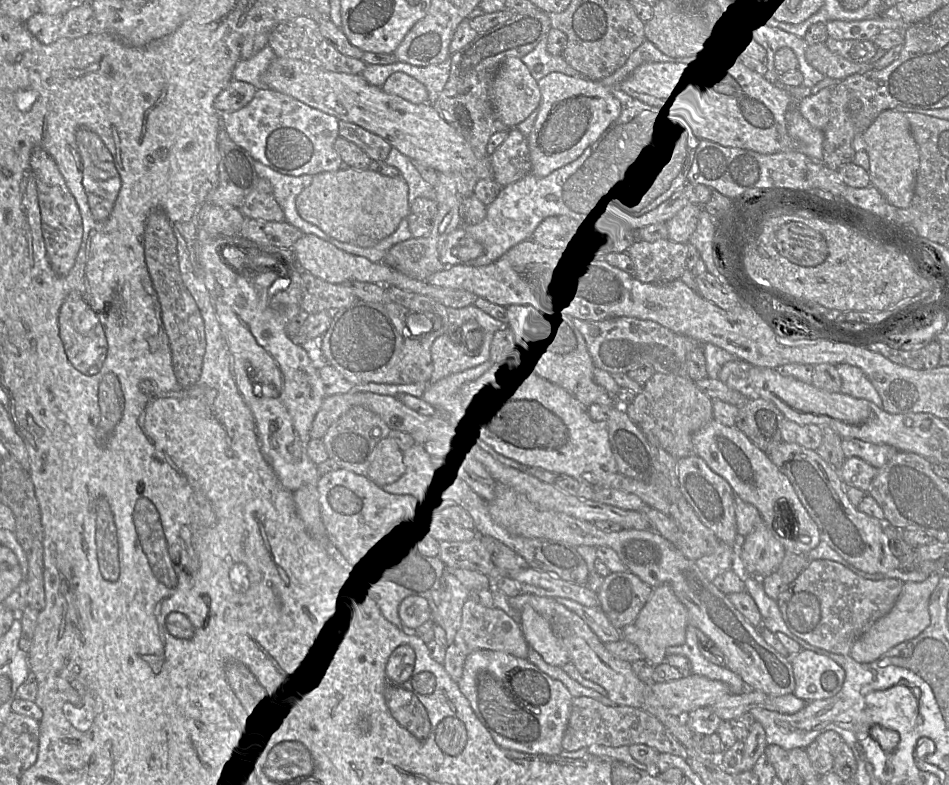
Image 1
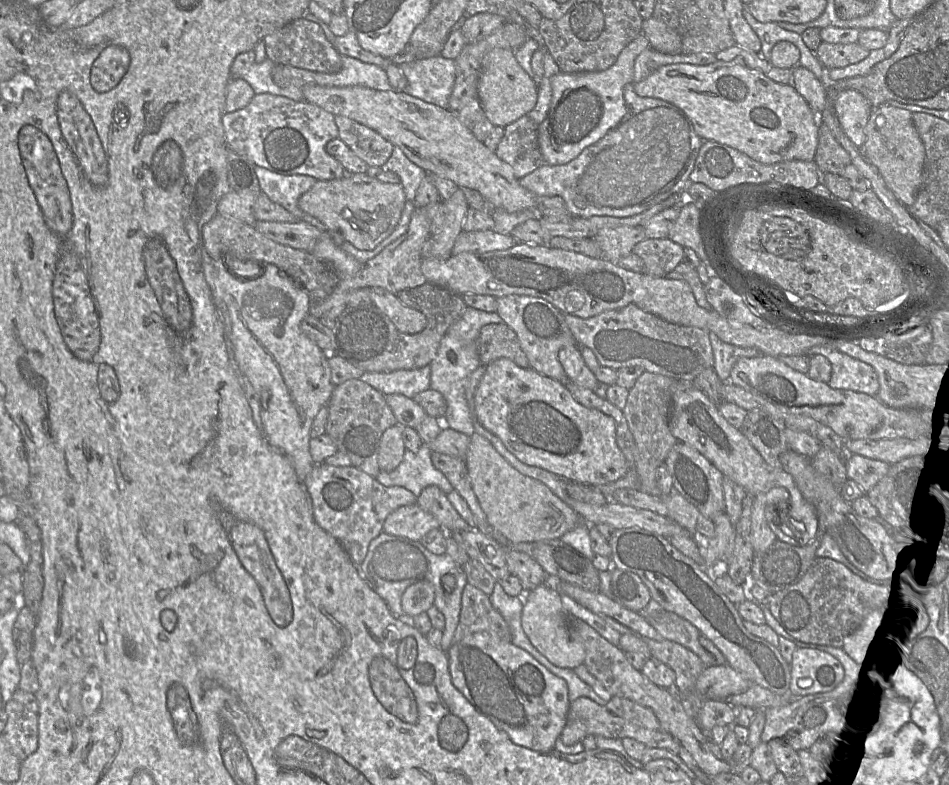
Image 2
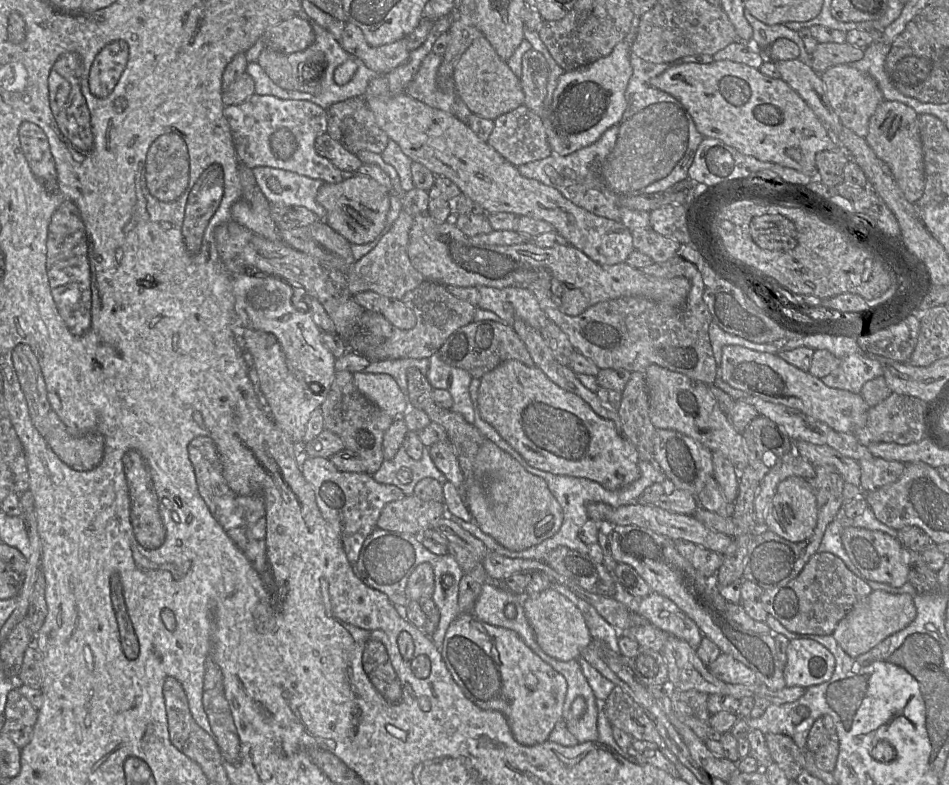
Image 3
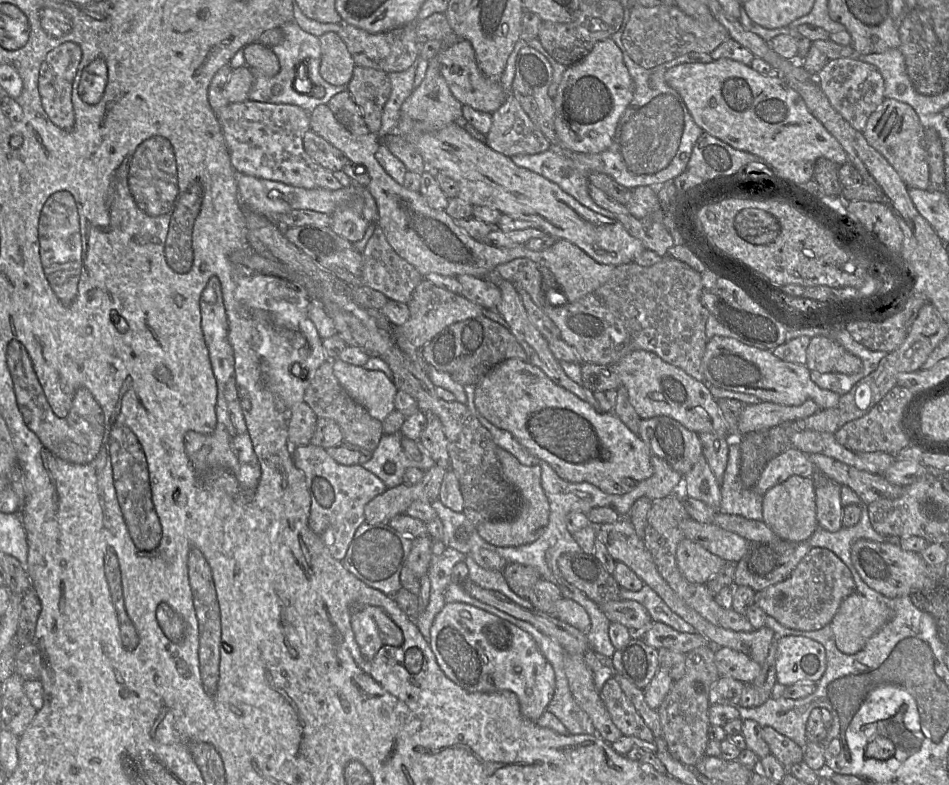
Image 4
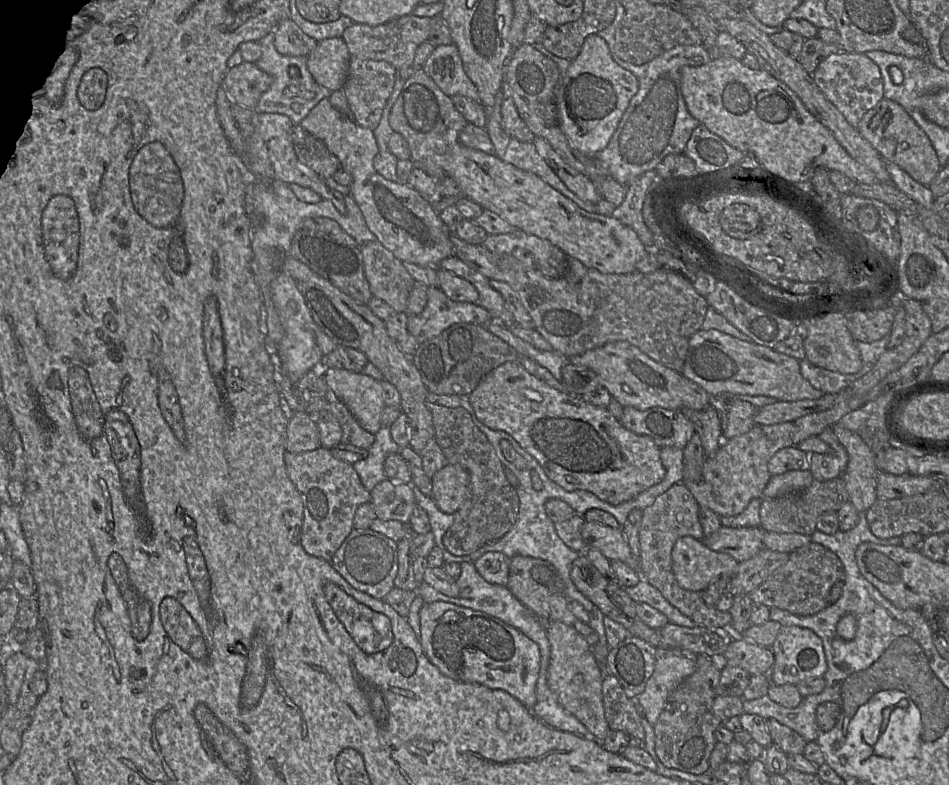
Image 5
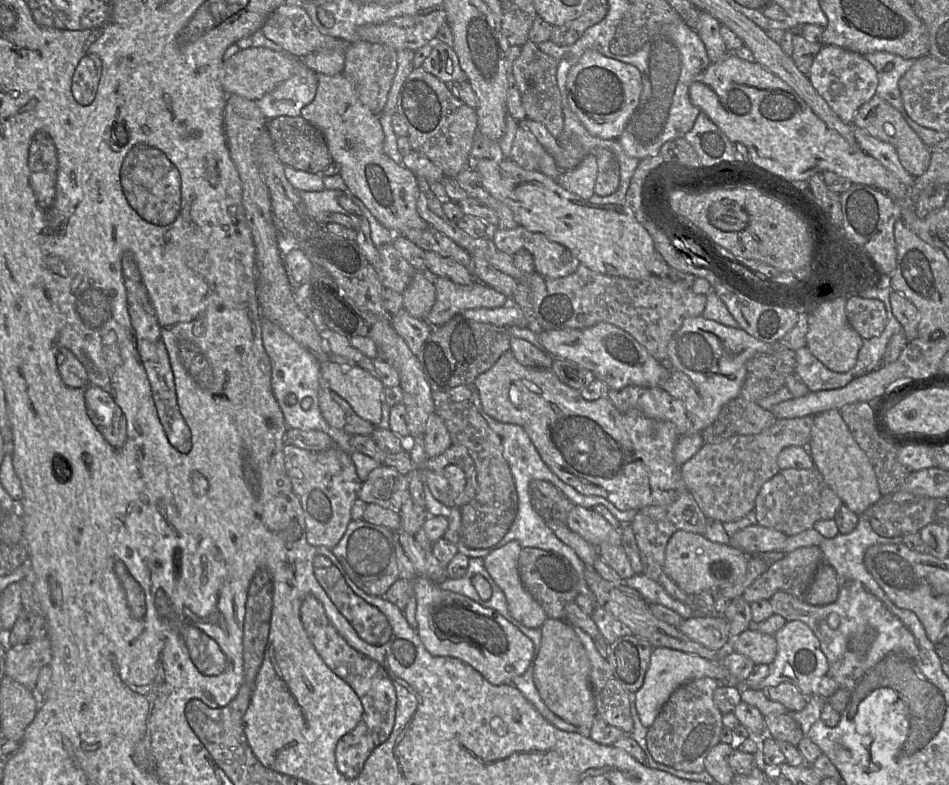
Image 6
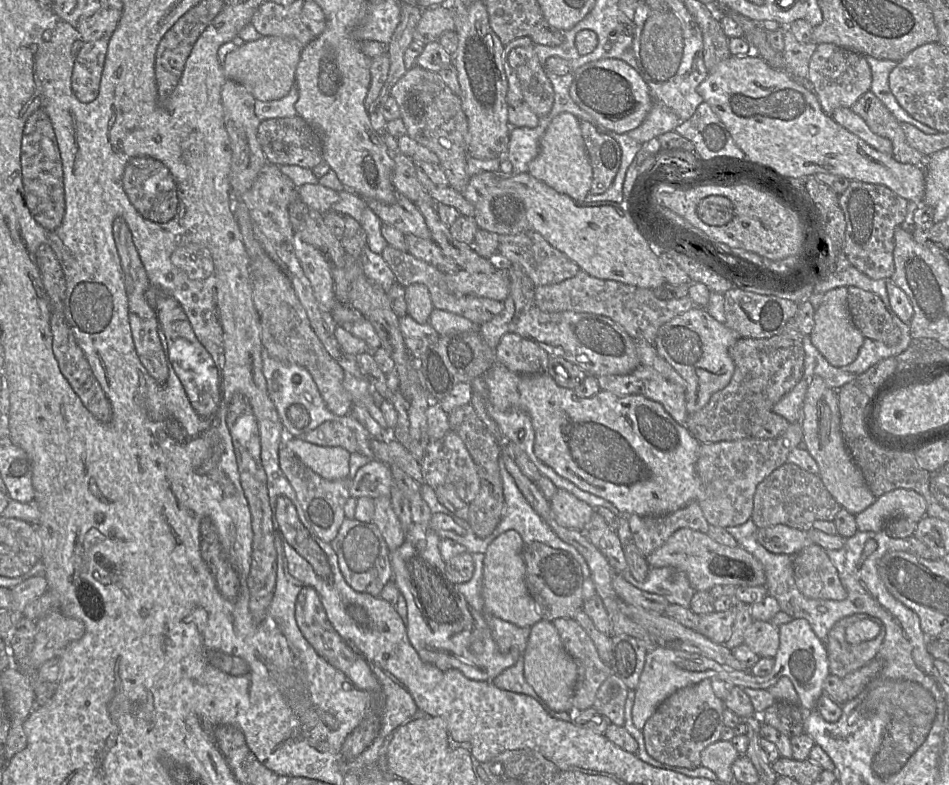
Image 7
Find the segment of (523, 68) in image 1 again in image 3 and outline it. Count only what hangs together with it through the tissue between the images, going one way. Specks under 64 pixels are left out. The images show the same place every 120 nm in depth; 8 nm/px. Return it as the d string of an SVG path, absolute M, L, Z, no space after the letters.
M481 36L475 39L454 67L452 79L457 97L478 116L494 121L497 117L524 105L520 78L502 60L490 42Z

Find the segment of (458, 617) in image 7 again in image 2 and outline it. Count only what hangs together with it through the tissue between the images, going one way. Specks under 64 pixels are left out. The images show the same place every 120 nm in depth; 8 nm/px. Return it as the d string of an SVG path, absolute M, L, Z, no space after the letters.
M479 632L453 643L447 651L449 672L457 690L497 728L506 732L510 740L533 751L554 749L567 722L571 702L565 680L551 673L529 653L505 642L496 635Z

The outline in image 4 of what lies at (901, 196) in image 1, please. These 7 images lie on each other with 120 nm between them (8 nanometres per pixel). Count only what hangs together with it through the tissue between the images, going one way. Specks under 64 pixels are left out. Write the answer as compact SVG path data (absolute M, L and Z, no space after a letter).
M885 98L869 116L863 135L869 145L894 167L908 188L928 190L929 167L923 147L924 127L914 109L901 101Z

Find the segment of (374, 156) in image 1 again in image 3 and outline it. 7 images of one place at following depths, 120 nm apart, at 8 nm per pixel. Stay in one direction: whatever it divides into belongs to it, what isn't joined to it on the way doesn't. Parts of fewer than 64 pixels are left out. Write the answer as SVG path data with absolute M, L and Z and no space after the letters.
M364 97L337 102L326 112L339 125L342 133L340 143L350 153L356 155L366 150L381 154L387 147L390 138L376 124Z

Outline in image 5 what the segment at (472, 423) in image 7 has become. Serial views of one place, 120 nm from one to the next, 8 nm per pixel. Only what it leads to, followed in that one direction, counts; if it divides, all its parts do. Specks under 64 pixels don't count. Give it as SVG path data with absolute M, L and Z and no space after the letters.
M428 402L427 406L432 412L435 427L435 440L443 450L447 463L458 464L464 467L470 476L465 500L456 512L454 523L449 527L444 535L444 544L454 554L470 554L487 543L495 543L503 537L515 524L520 501L517 490L512 486L506 477L506 469L498 457L494 447L487 436L480 430L472 419L471 414L462 406L447 407L437 402Z

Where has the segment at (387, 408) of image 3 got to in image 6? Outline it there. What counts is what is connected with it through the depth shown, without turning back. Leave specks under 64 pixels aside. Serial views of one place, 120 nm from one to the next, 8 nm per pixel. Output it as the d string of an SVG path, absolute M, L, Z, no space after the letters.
M325 362L322 377L332 391L343 398L364 420L379 426L382 420L382 402L385 386L380 378L360 367Z

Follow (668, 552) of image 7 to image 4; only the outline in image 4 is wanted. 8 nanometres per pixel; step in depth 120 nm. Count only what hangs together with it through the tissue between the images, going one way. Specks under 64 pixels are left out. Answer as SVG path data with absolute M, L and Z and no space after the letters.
M684 538L678 544L676 561L683 577L696 584L707 583L726 563L688 538Z

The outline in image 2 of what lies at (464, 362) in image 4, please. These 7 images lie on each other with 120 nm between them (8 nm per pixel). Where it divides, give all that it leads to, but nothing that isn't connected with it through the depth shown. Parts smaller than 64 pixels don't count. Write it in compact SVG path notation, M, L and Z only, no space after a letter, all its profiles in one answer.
M505 323L483 326L477 338L477 349L481 366L506 358L521 368L530 368L515 332Z

